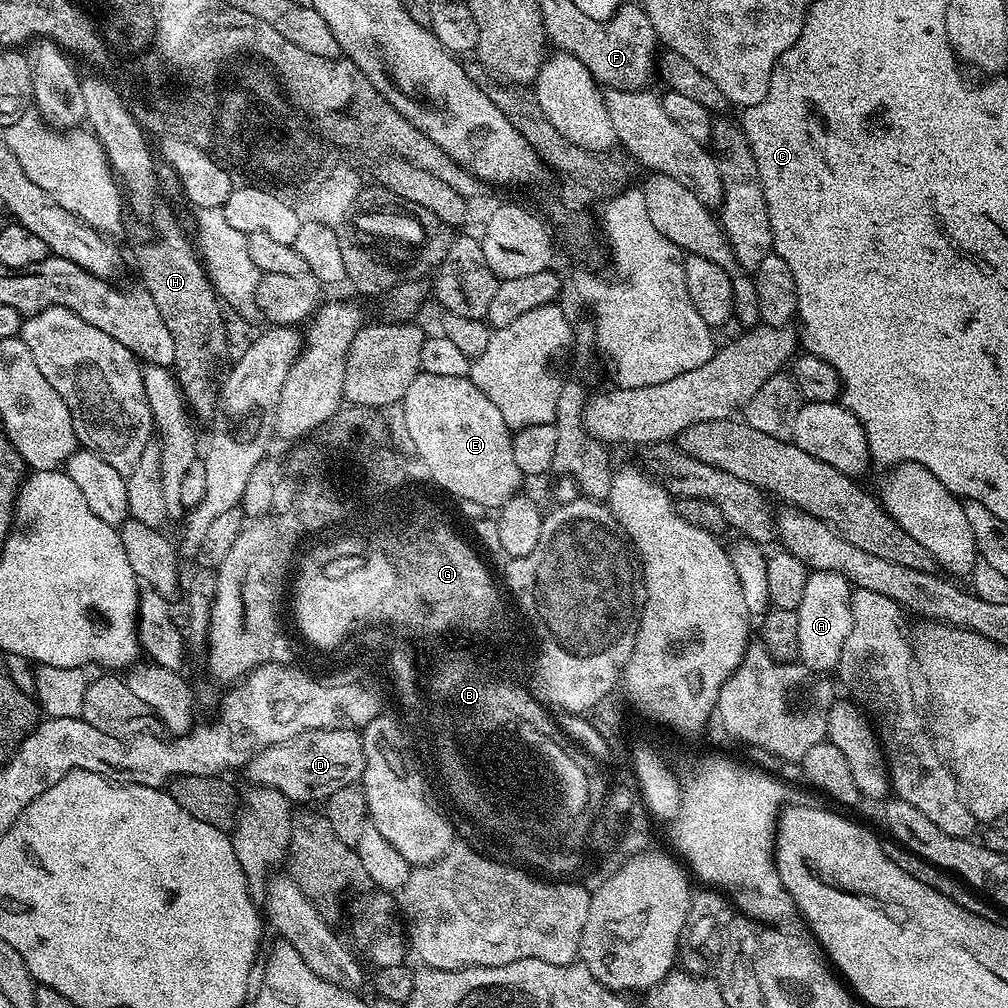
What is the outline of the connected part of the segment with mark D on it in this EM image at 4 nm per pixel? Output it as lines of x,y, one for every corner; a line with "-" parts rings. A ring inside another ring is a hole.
355,727
315,728
298,734
281,744
261,748
246,765
253,785
277,788
291,802
308,804
311,800
327,801
334,790
355,784
363,777
366,765
366,740

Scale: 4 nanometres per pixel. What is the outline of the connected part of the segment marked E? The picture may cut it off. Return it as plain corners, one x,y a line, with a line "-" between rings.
421,371
414,382
410,382
410,390
406,390
403,408
407,439
415,448
417,457
429,464
434,482
445,489
450,497
461,496
472,504
481,504
486,510
496,510
496,500
505,503
521,491
522,473
518,470
518,462
514,462
513,433
506,426
498,406
494,406
494,402
490,402
490,398
486,398
478,386
474,386
471,378
447,377

